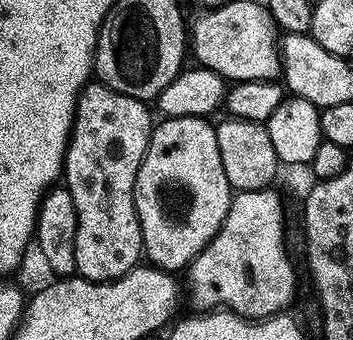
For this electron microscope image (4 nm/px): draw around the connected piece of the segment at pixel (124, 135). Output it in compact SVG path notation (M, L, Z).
M100 81L86 83L77 97L73 132L65 151L63 183L75 201L77 232L71 259L80 278L118 279L138 266L142 258L133 190L155 126L155 119L145 107L146 100L127 97Z

